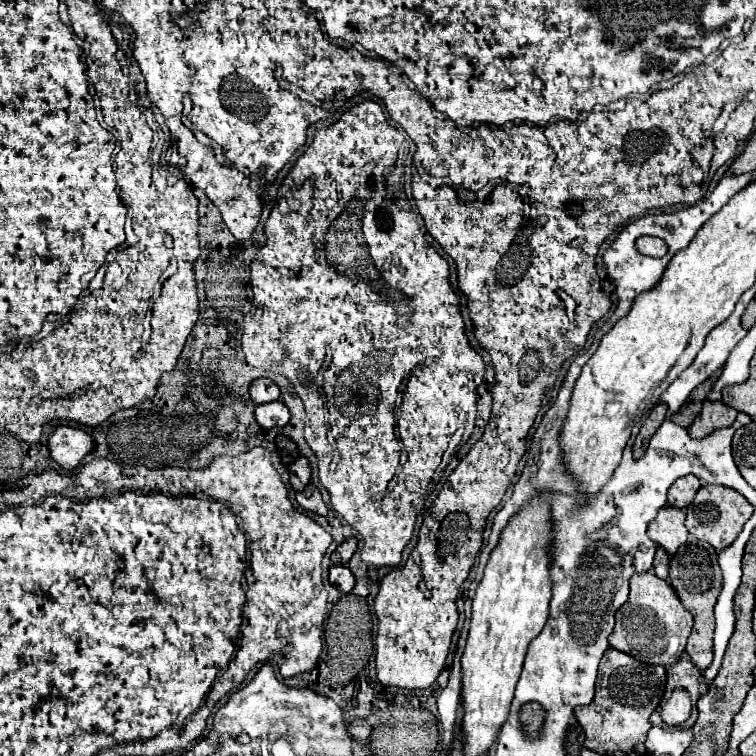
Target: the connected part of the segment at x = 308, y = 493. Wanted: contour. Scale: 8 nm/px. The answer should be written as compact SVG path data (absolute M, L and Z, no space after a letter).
M308 484L302 492L298 492L296 494L296 502L308 512L314 512L314 514L320 514L320 516L328 516L328 506L324 504L322 494L314 484Z

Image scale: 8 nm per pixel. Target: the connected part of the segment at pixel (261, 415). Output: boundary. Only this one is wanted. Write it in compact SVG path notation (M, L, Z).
M268 402L264 406L256 406L254 410L254 418L260 426L264 428L272 428L272 426L284 426L290 416L288 416L288 408L282 402Z

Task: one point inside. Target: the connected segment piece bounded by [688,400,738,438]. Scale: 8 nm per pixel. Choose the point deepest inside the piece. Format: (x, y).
(714, 415)

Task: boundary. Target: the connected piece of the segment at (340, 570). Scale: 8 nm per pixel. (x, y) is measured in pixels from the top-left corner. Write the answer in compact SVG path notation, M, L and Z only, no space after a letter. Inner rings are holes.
M342 564L330 566L328 580L330 580L330 584L332 584L334 588L338 588L338 590L344 592L344 594L354 588L354 576L352 576L352 572L350 572L346 566L342 566Z

